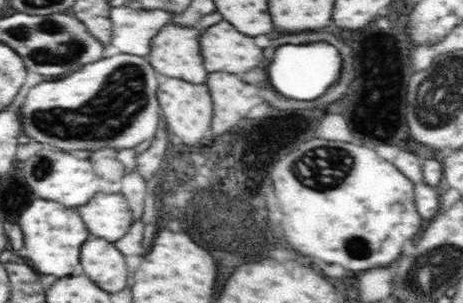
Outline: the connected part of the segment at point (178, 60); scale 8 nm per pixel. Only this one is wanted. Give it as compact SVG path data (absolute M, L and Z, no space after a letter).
M165 25L151 37L151 52L148 60L155 72L171 78L179 78L185 82L203 83L209 72L203 62L202 39L203 28L196 26Z

